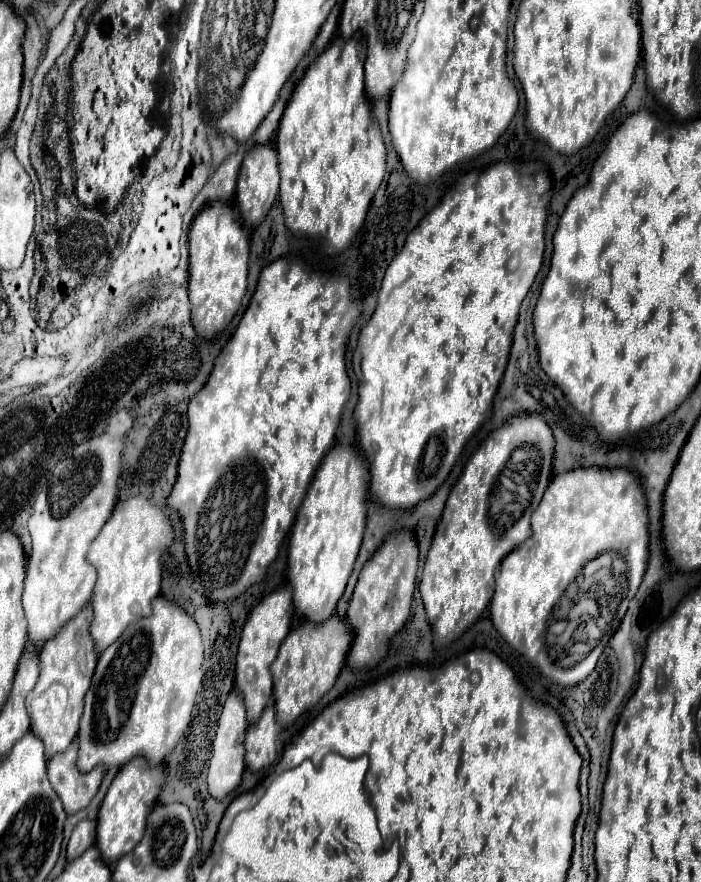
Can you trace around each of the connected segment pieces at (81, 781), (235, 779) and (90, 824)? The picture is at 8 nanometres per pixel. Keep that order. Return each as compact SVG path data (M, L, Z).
M74 741L68 747L68 751L60 753L48 761L50 783L52 783L54 791L58 793L58 797L62 799L68 815L78 813L80 809L88 807L88 803L96 795L96 791L102 783L102 775L104 775L102 767L94 767L94 771L90 771L90 773L80 773L76 769L76 751L78 751L78 747Z
M232 691L224 703L220 721L218 721L218 729L216 729L216 737L212 741L214 751L212 751L212 759L208 765L208 791L212 797L216 799L224 799L226 795L230 795L242 779L244 773L244 735L246 735L246 709L244 703L240 699L240 695L236 691Z
M86 819L80 821L76 825L76 829L72 831L72 837L68 841L68 849L66 849L66 859L74 861L76 857L80 857L88 847L92 847L96 841L96 821Z

